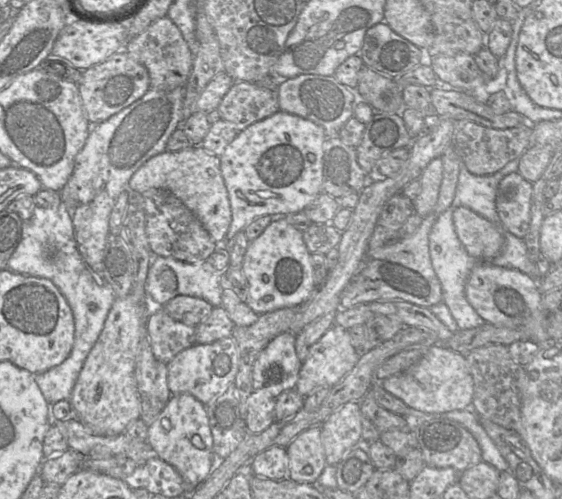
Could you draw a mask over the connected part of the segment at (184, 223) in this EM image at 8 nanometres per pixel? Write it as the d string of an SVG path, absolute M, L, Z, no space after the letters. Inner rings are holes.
M156 188L142 193L130 190L128 200L131 204L142 206L152 256L172 257L187 263L196 263L206 261L216 250L216 242L198 218L170 192Z

